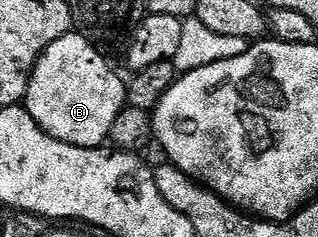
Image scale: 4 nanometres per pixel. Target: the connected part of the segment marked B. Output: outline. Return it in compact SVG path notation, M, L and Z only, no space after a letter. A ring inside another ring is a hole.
M69 32L50 43L38 57L26 85L24 107L30 116L50 136L58 141L68 142L81 148L99 148L110 132L109 143L118 150L138 150L138 147L152 136L152 116L147 109L127 105L126 84L112 70L105 56L95 45L82 35Z

